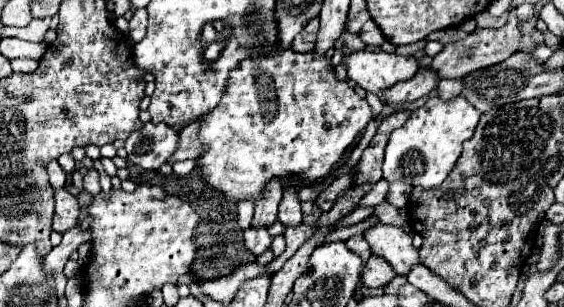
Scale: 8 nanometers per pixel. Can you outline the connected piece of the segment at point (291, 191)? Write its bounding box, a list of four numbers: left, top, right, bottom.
[279,183,303,225]

